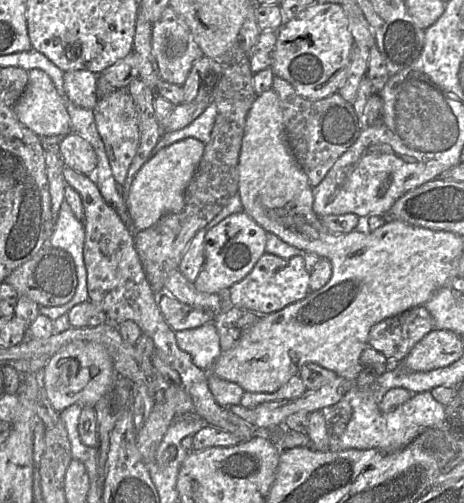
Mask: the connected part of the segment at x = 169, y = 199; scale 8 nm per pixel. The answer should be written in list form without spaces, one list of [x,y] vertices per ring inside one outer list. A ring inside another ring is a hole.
[[[194,138],[180,140],[148,159],[134,177],[126,199],[134,231],[153,226],[163,215],[178,213],[184,207],[184,192],[204,152],[205,144]]]

